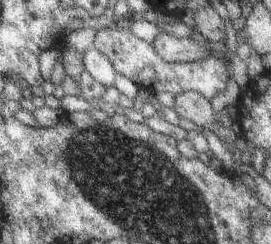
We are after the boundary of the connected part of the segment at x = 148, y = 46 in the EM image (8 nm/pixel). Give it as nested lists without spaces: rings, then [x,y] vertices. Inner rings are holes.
[[[118,27],[98,31],[96,47],[111,58],[118,74],[153,93],[164,91],[177,96],[189,91],[199,91],[199,94],[211,101],[219,90],[227,86],[227,64],[221,60],[221,55],[207,56],[197,62],[167,62],[156,52],[153,43],[141,40],[129,29]]]

